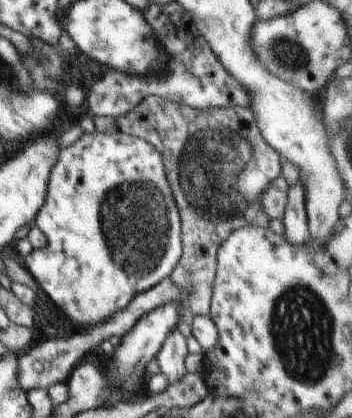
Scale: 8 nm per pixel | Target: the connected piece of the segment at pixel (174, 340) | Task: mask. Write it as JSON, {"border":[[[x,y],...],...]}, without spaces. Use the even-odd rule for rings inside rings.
{"border":[[[175,327],[166,334],[156,354],[159,370],[168,378],[168,386],[176,383],[186,371],[184,358],[187,354],[185,337]]]}

